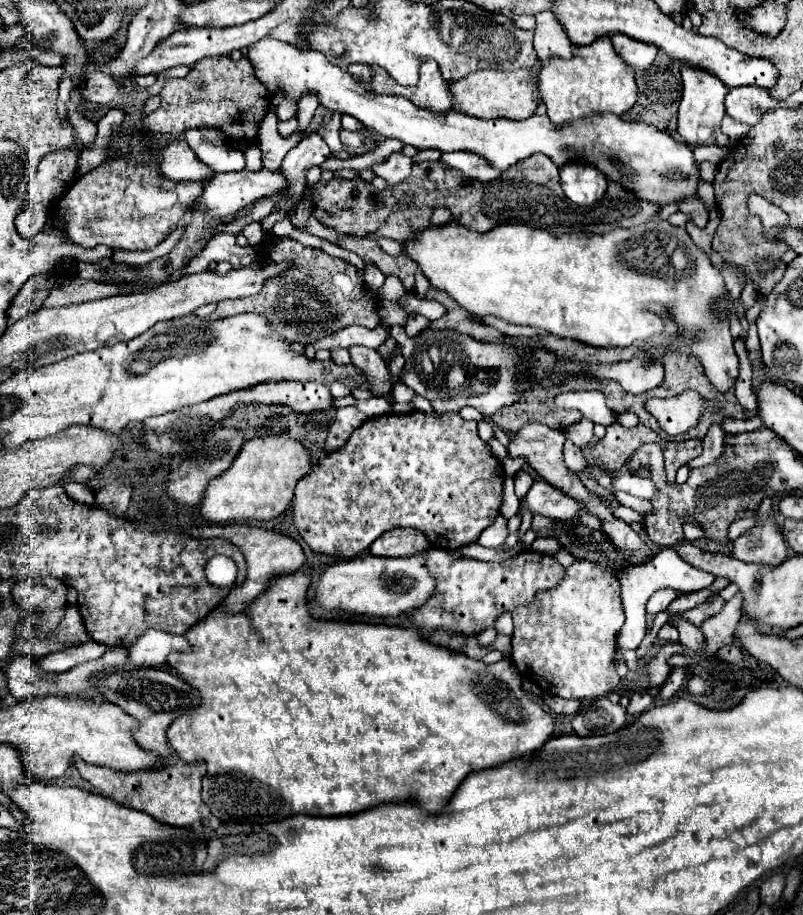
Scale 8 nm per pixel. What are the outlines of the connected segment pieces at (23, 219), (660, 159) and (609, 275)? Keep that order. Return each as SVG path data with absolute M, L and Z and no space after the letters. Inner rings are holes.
M28 203L22 205L22 211L20 211L20 215L18 215L18 233L20 233L20 237L24 237L24 239L32 239L32 237L36 237L36 233L38 233L38 231L34 231L34 227L32 227L32 209L30 209Z
M264 37L264 39L256 41L256 45L250 45L248 51L246 51L246 59L252 63L254 75L258 77L258 81L266 87L268 97L274 97L278 91L282 91L286 99L298 101L304 93L312 93L312 95L318 97L318 103L322 107L326 107L330 111L338 111L338 113L348 113L348 115L356 117L360 123L364 123L366 127L372 127L382 137L394 137L394 139L400 139L402 143L414 145L418 149L472 151L472 153L478 153L478 155L486 157L500 171L506 171L516 161L526 159L534 153L548 155L558 167L562 167L566 161L590 163L596 169L600 169L608 177L608 181L620 181L626 189L634 191L640 199L652 201L656 205L678 203L680 211L692 215L694 225L698 225L702 229L708 223L706 207L702 205L702 201L698 197L694 197L700 173L696 169L692 149L684 143L676 143L666 131L658 131L654 125L648 125L648 123L642 123L642 121L624 121L622 117L616 117L612 113L602 113L602 117L588 117L588 121L572 121L572 123L562 125L562 127L552 125L548 121L548 115L532 115L532 117L522 119L522 121L512 121L512 119L476 119L476 117L468 117L468 115L464 115L460 111L454 111L454 109L450 109L448 113L432 113L428 109L426 111L418 109L406 97L378 95L374 91L368 91L348 71L332 65L318 51L296 49L294 45L276 41L274 37Z
M653 220L631 228L616 227L604 235L596 235L596 233L554 235L522 223L508 223L488 233L476 233L464 229L464 225L460 225L458 221L448 221L444 225L430 225L424 231L414 231L414 235L408 241L404 241L404 253L418 263L420 271L426 275L426 279L434 289L442 289L444 293L448 293L448 297L452 297L468 313L482 315L482 317L494 315L514 325L532 325L550 331L556 337L568 337L590 347L604 347L604 349L628 347L628 345L644 343L652 335L658 335L664 329L660 317L644 309L648 303L658 301L666 305L674 315L674 319L680 323L682 335L686 337L684 345L700 359L706 377L720 393L732 389L738 379L738 357L732 347L730 325L726 319L724 321L718 319L716 305L714 305L716 299L728 293L724 279L720 271L710 263L708 255L696 247L685 228L671 225L667 220ZM643 235L644 239L658 239L658 245L652 247L638 261L636 267L628 267L624 261L620 261L620 249L634 245L634 241L636 244L637 239ZM676 249L682 249L684 253L682 259L684 267L674 265Z

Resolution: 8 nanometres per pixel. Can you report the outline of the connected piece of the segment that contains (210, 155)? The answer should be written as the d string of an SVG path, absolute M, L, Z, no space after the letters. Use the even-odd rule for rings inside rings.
M190 129L188 133L184 133L184 141L216 173L240 171L246 165L243 152L208 141L198 129Z

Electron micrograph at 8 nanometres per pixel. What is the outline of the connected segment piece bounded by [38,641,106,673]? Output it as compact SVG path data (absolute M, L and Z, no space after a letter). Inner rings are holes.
M88 641L84 645L78 645L78 647L70 647L66 651L58 651L58 653L50 653L46 657L42 657L38 661L40 669L44 671L68 671L76 665L82 665L84 661L92 661L94 659L94 651L92 649L100 649L100 657L104 655L106 647L96 643L96 641Z

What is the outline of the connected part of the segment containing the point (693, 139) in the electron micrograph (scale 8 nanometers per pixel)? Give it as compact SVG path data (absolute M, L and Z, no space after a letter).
M680 65L682 75L682 101L678 109L678 133L690 143L690 145L728 145L730 139L720 131L724 111L724 97L728 93L728 87L718 79L712 77L712 73L704 73L704 69L692 69L692 65Z

